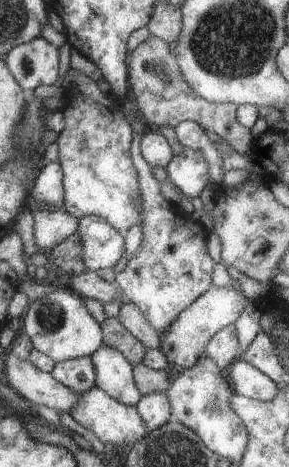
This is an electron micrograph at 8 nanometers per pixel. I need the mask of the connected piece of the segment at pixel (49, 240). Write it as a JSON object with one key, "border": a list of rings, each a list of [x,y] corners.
{"border":[[[38,208],[34,216],[35,243],[42,252],[49,252],[78,230],[79,218],[64,208]]]}

